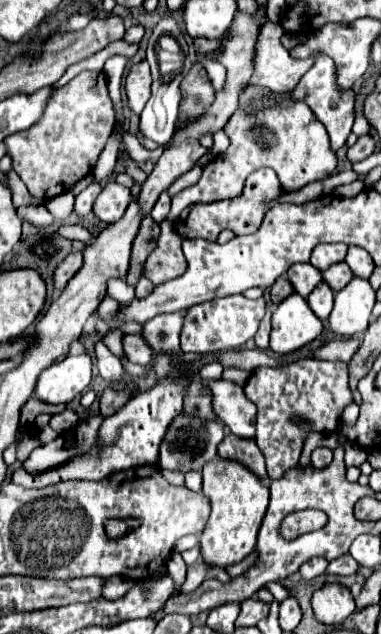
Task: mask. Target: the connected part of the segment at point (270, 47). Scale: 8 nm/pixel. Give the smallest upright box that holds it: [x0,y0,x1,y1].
[250,21,312,91]

